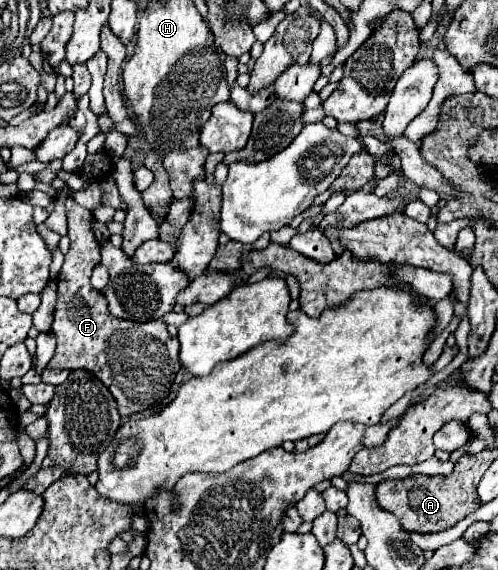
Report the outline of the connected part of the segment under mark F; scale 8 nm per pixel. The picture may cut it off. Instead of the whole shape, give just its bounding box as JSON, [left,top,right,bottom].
[49,185,179,417]

